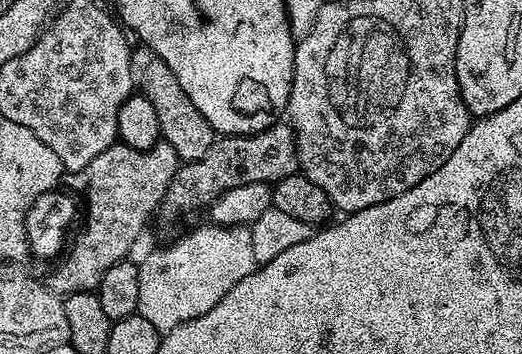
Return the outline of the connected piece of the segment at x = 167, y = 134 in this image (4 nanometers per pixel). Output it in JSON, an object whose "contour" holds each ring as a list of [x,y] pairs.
{"contour":[[[151,59],[144,67],[143,73],[141,69],[138,74],[137,85],[143,96],[147,97],[149,103],[153,103],[157,110],[157,123],[161,123],[160,138],[167,141],[169,147],[173,147],[173,151],[177,151],[180,162],[196,161],[202,159],[204,155],[209,155],[213,143],[217,140],[215,128],[207,122],[205,115],[201,115],[201,111],[197,111],[197,107],[193,107],[193,99],[189,99],[189,95],[181,91],[177,75],[169,71],[165,62]]]}

